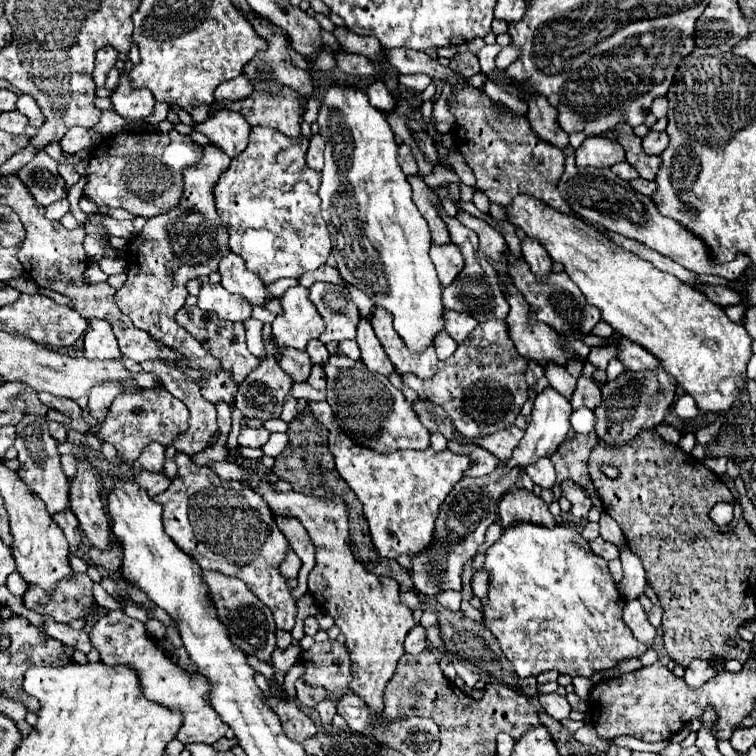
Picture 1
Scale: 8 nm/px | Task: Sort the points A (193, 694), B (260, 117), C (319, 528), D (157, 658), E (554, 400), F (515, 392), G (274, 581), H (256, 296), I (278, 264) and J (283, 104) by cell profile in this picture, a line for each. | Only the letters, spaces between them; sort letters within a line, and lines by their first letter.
A D
B J
C
E
F
G
H
I

